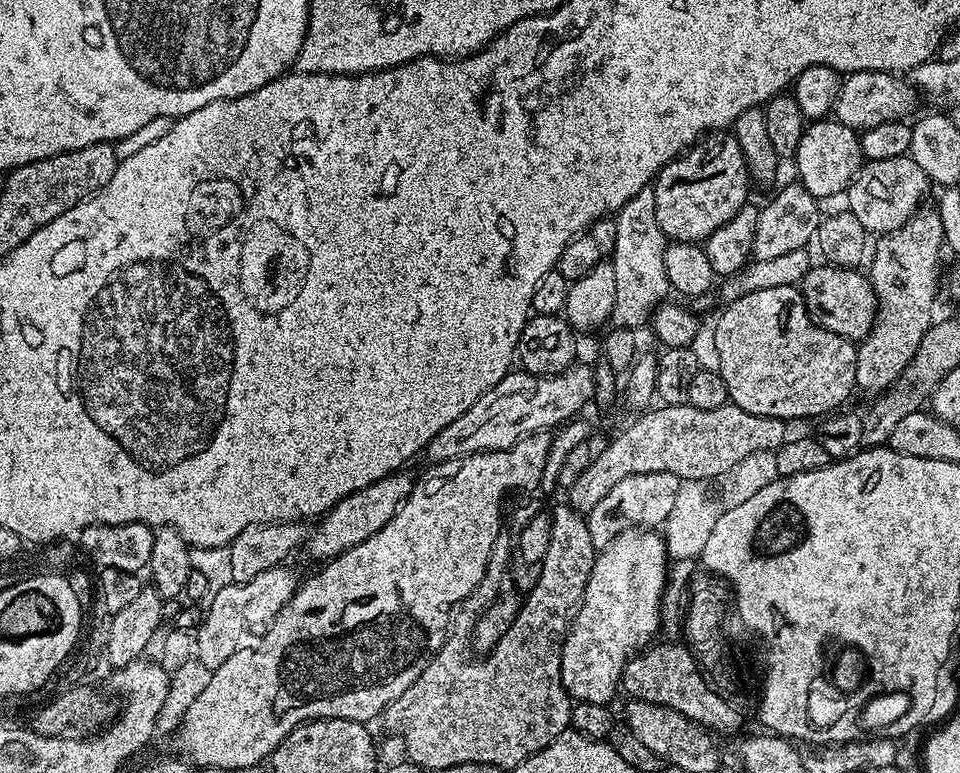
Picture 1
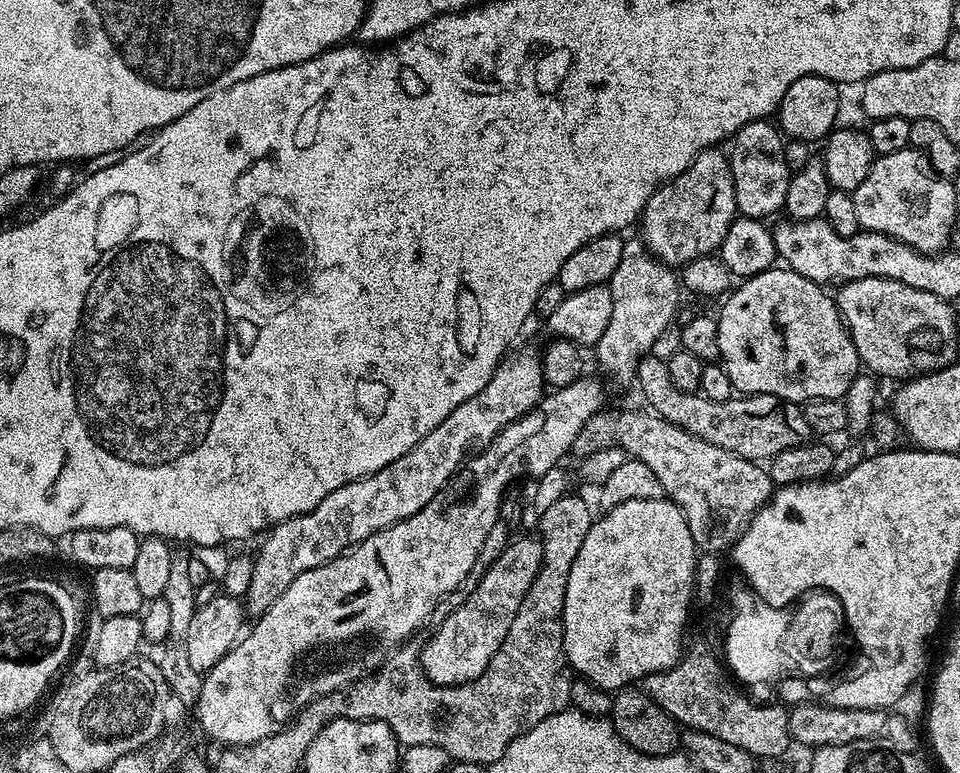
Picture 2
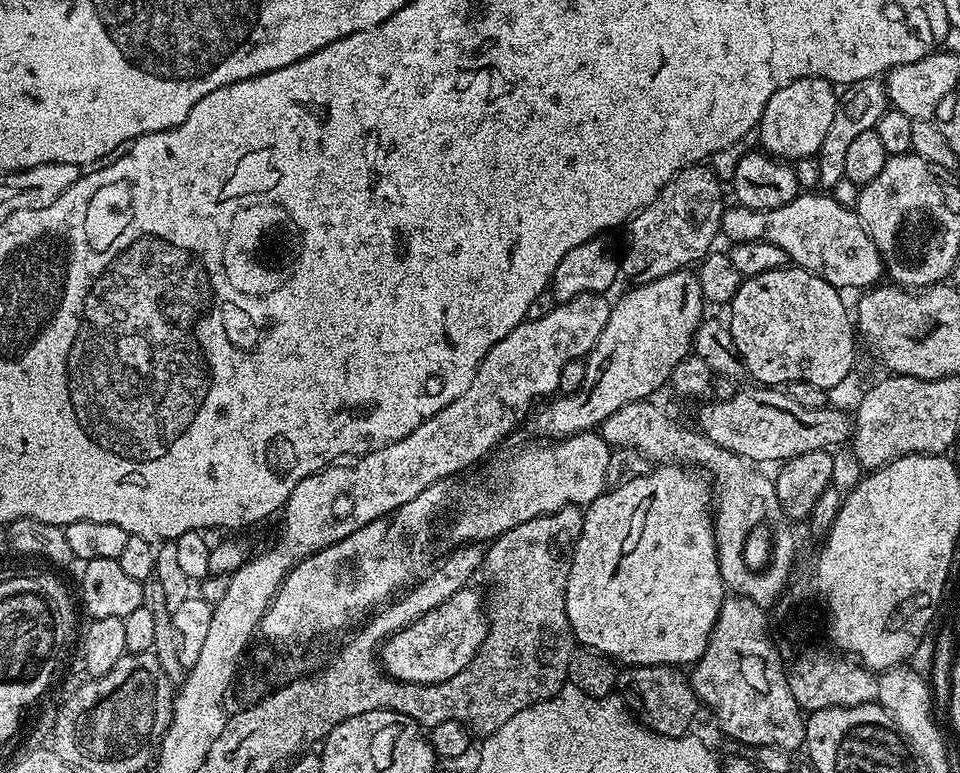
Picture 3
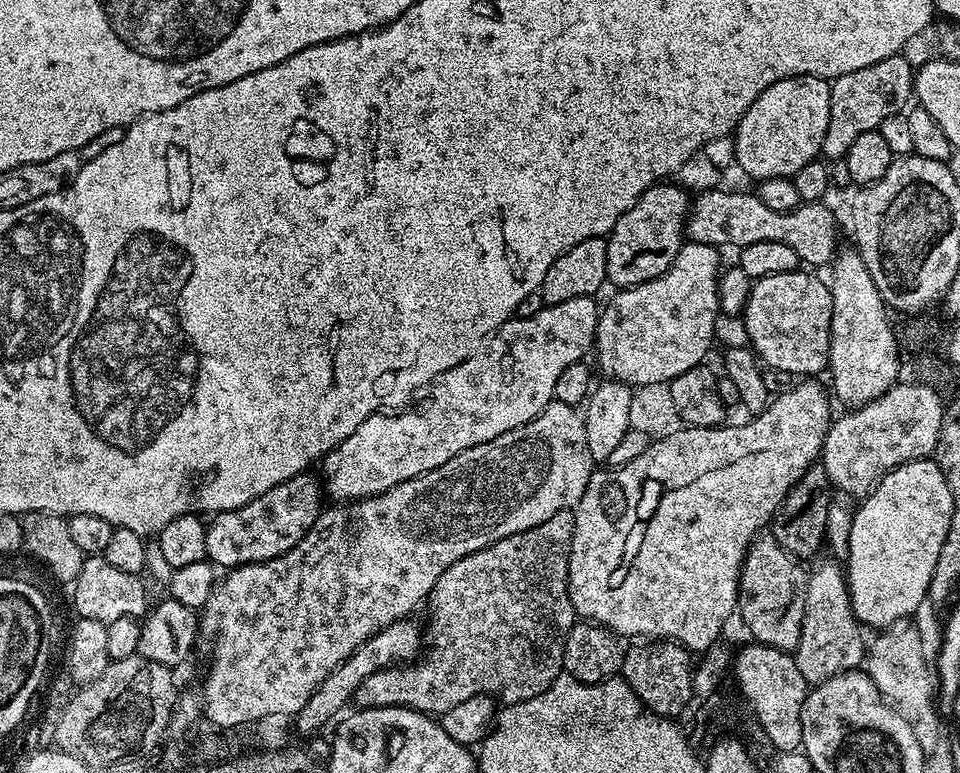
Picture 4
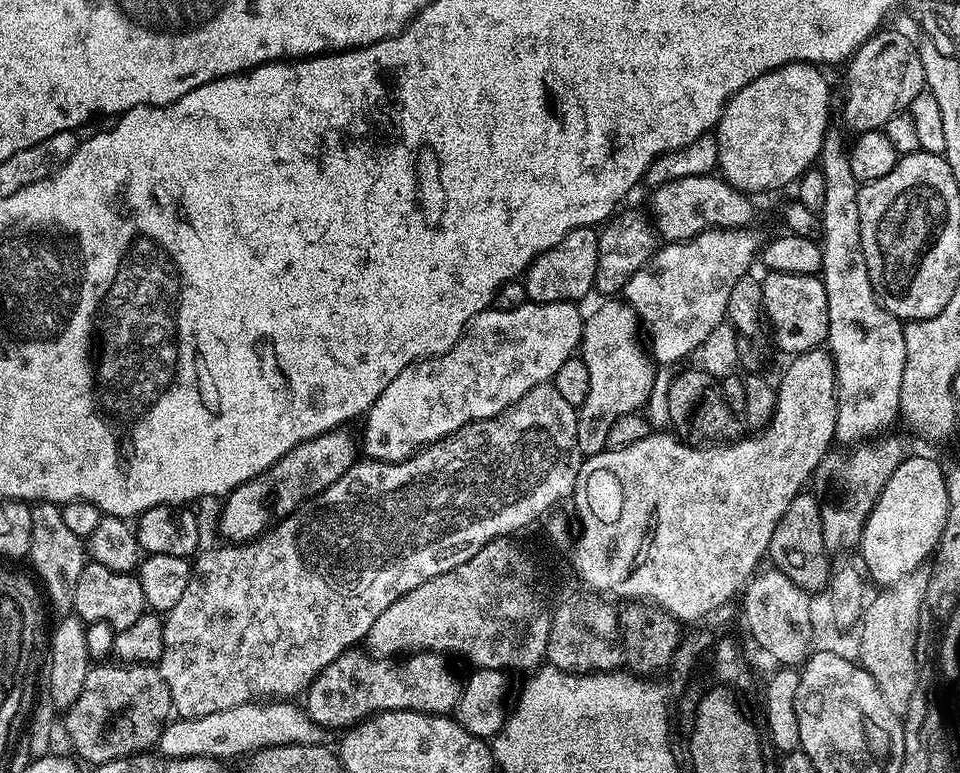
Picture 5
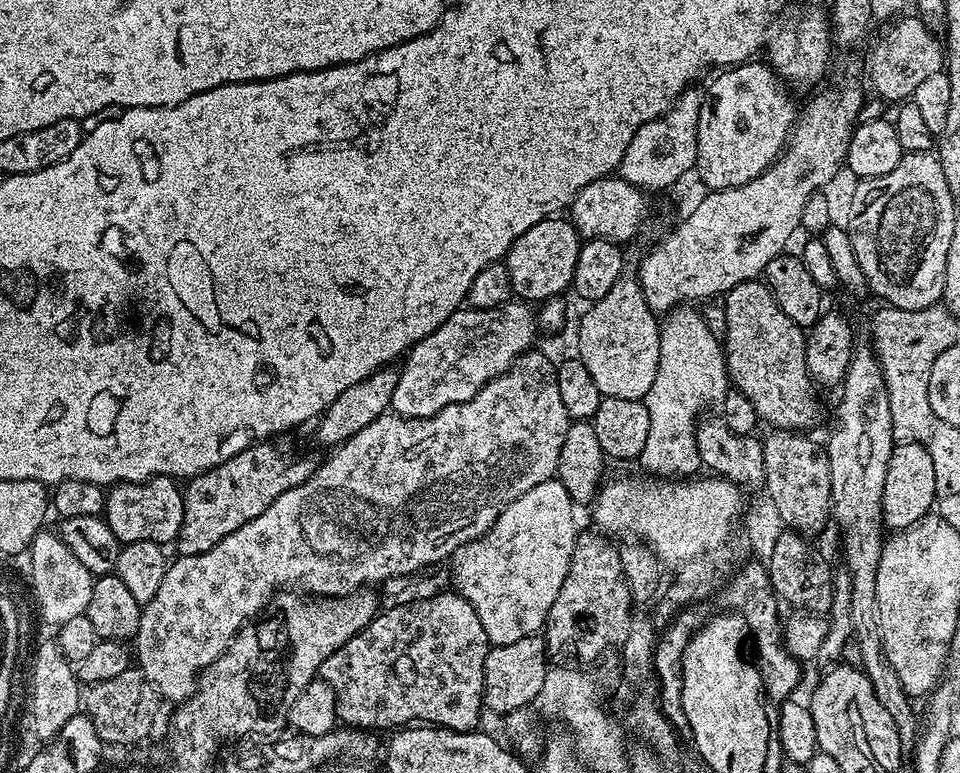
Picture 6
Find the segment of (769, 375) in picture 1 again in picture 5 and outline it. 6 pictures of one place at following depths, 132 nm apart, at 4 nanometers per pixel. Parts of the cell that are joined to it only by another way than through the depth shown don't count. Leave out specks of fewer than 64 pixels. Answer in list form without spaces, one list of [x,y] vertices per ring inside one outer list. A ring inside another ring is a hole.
[[[768,272],[765,277],[762,280],[762,312],[772,323],[777,346],[787,354],[821,347],[828,338],[828,307],[823,279],[819,275],[799,276],[785,272]]]

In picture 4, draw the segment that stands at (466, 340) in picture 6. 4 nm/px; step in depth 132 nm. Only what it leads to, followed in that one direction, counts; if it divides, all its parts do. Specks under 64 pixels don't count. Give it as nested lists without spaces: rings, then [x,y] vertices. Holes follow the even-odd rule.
[[[590,296],[570,298],[570,302],[547,305],[538,310],[534,318],[506,321],[470,354],[470,358],[458,362],[458,366],[439,377],[438,383],[431,389],[432,396],[426,397],[417,408],[409,407],[395,414],[377,414],[366,418],[366,422],[362,422],[362,426],[358,426],[350,438],[323,457],[322,484],[327,495],[332,495],[336,502],[355,502],[377,496],[410,478],[418,478],[450,462],[450,458],[462,454],[462,450],[470,450],[470,446],[490,442],[490,438],[498,438],[533,420],[547,404],[553,403],[554,386],[562,370],[584,360],[587,352],[589,355],[593,351],[596,324],[600,321],[600,308],[596,302]]]

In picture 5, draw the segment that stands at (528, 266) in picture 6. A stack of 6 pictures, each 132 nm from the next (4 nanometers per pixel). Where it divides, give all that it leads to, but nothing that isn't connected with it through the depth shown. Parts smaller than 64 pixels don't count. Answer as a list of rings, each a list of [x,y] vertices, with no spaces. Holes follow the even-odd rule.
[[[595,227],[575,228],[566,234],[566,238],[562,238],[562,242],[558,242],[558,246],[540,253],[523,277],[529,301],[533,304],[549,304],[559,300],[580,302],[588,291],[591,293],[596,283],[599,241]]]

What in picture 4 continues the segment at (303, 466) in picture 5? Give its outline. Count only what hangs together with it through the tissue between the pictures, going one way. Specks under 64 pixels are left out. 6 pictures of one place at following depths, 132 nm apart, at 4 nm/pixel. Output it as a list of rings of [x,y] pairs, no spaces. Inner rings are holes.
[[[313,474],[295,475],[252,499],[245,507],[217,513],[211,519],[212,524],[207,525],[208,562],[219,569],[231,570],[246,564],[270,561],[288,553],[308,533],[322,511],[324,490],[319,477]]]

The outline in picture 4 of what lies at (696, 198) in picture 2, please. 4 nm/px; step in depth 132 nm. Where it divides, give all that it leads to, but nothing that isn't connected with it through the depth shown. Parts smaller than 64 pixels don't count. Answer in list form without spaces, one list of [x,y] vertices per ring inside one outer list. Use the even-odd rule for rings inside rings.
[[[661,182],[647,188],[634,202],[634,206],[630,206],[630,210],[618,218],[606,237],[607,283],[617,284],[615,287],[623,290],[661,276],[680,252],[689,211],[690,192],[680,184]]]

